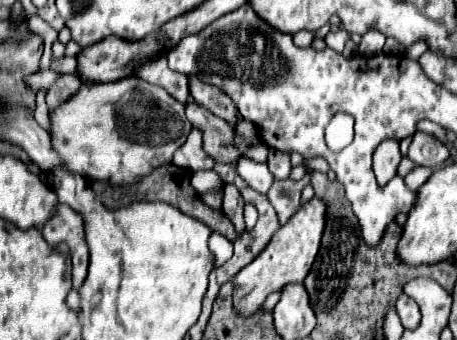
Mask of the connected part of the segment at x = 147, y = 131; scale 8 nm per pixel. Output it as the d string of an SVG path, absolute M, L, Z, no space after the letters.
M137 76L107 84L85 84L73 98L51 114L51 142L67 168L83 178L103 180L117 186L129 186L151 174L161 164L171 162L175 150L185 144L191 128L193 126L185 118L185 104L173 100L173 96L169 96L163 88L157 88Z

